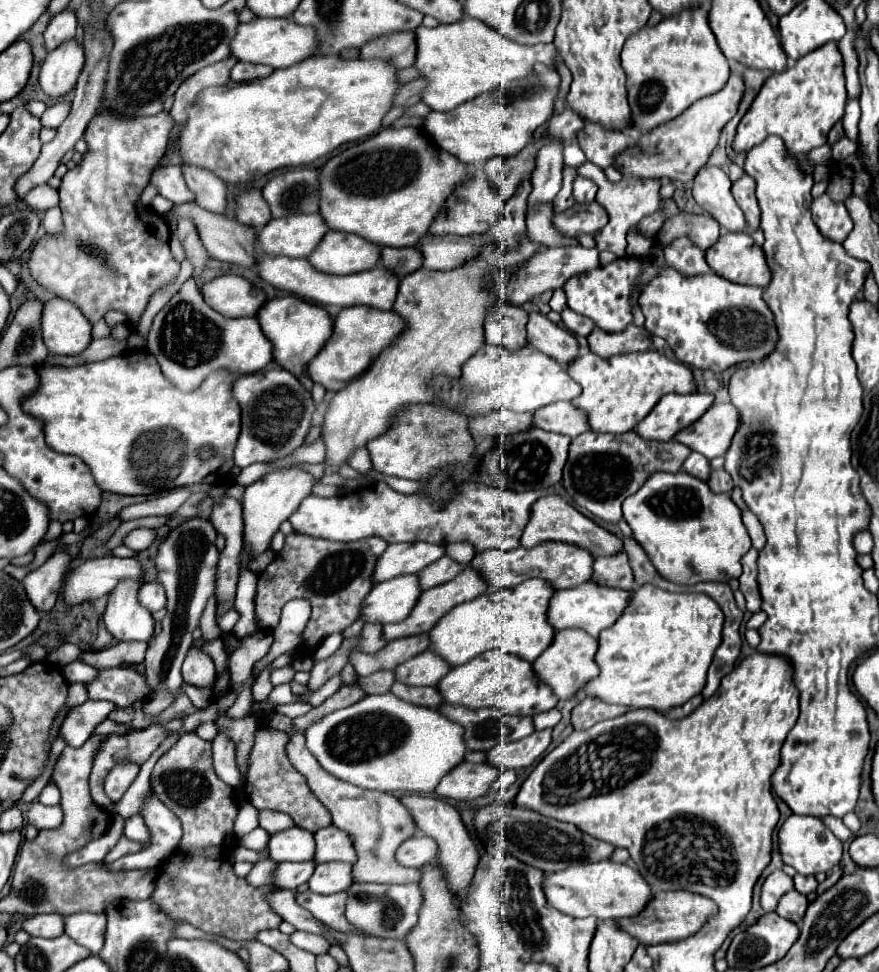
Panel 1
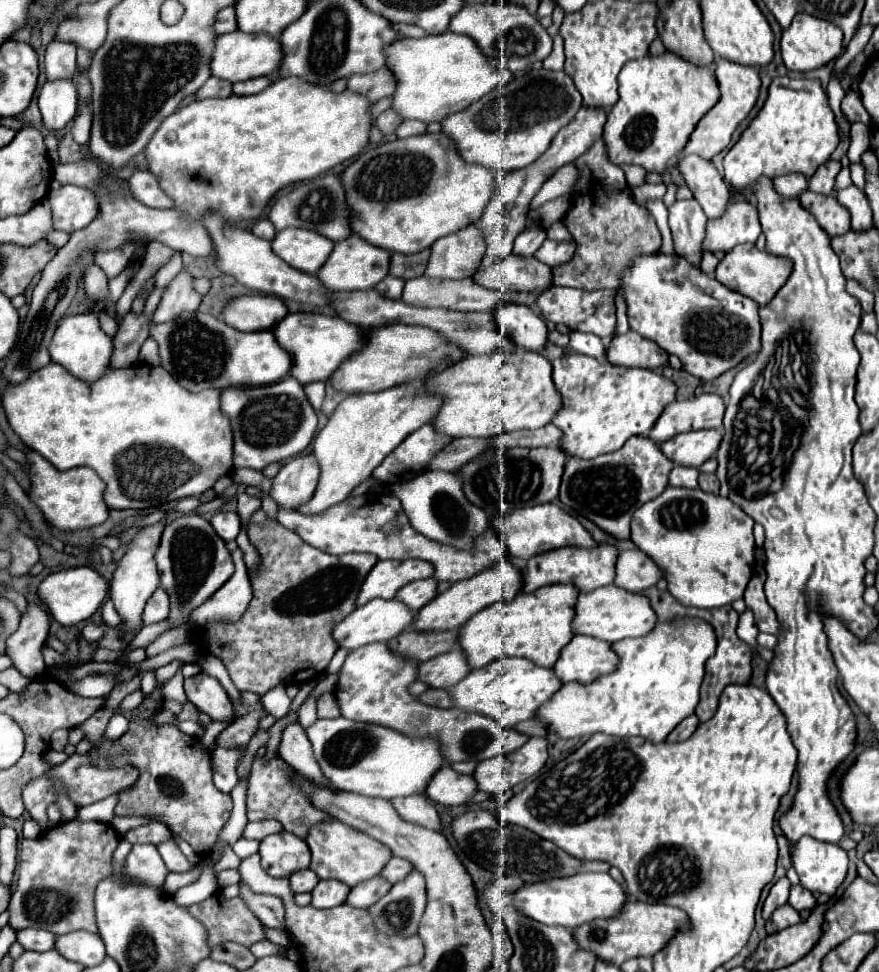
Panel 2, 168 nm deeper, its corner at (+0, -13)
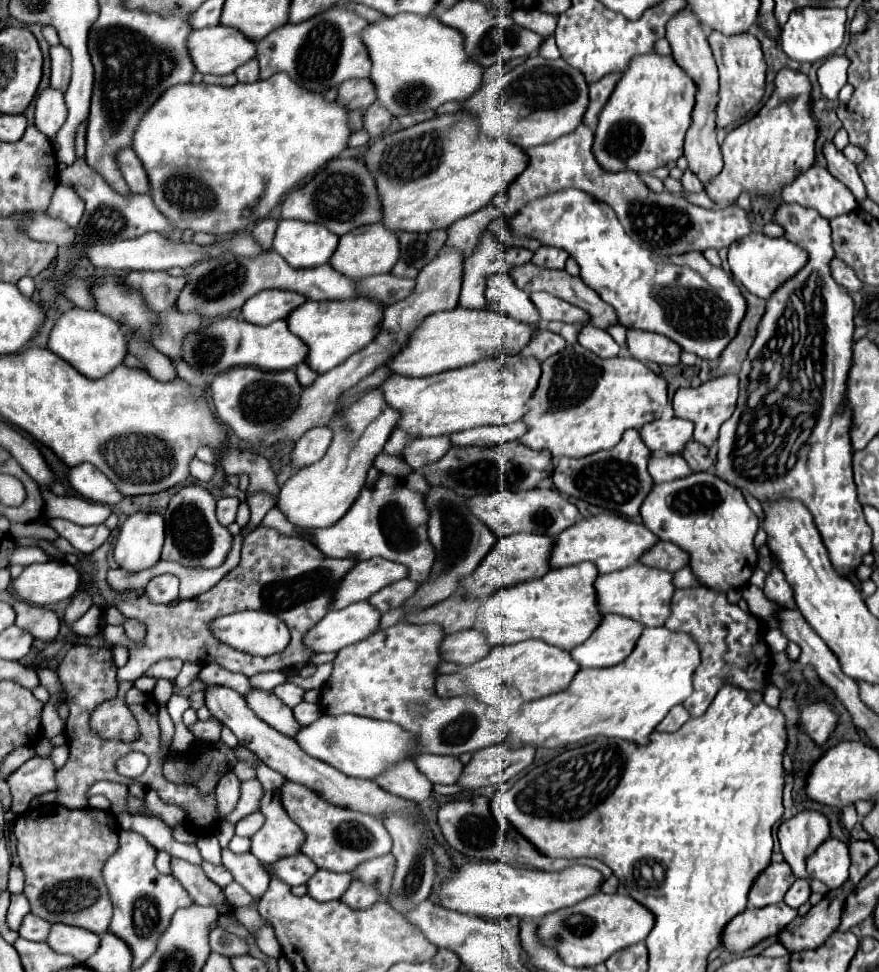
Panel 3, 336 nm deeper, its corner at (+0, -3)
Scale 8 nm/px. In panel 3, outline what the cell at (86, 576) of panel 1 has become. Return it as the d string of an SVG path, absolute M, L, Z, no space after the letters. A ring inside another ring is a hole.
M65 560L31 564L13 580L15 594L35 606L67 602L81 588L81 574Z

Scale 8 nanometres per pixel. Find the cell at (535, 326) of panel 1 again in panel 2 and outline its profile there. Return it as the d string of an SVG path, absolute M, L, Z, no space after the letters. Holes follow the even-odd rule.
M501 302L493 314L501 332L507 334L515 346L521 346L523 350L539 350L547 342L547 326L543 318L529 306Z

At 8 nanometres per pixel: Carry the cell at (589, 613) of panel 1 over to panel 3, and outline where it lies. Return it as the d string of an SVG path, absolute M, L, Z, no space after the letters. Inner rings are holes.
M633 564L631 568L603 574L595 580L597 608L603 616L619 614L619 616L631 618L635 622L641 622L643 626L663 626L669 616L667 604L671 600L671 592L675 590L671 584L671 578L673 578L673 574L669 574L669 572L663 572L657 568L647 568L641 564Z

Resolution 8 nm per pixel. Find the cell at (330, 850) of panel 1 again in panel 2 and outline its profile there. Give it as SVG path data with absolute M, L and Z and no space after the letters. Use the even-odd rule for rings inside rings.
M327 820L327 822L319 822L315 826L311 826L305 842L311 848L311 870L317 872L319 878L333 878L339 882L345 882L347 886L355 886L359 882L365 882L373 876L377 876L383 866L389 862L389 858L393 856L391 850L387 846L383 846L381 842L373 840L371 836L339 822L339 820ZM327 872L327 874L325 874ZM337 874L337 876L331 876ZM343 874L357 874L357 876L343 876Z

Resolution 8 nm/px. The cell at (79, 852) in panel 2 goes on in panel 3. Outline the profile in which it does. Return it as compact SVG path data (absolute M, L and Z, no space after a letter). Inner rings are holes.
M43 804L23 812L15 824L17 854L25 872L25 890L31 914L55 924L81 926L103 934L111 920L111 902L101 878L105 860L115 852L119 822L111 812L81 808L67 810L59 804Z

